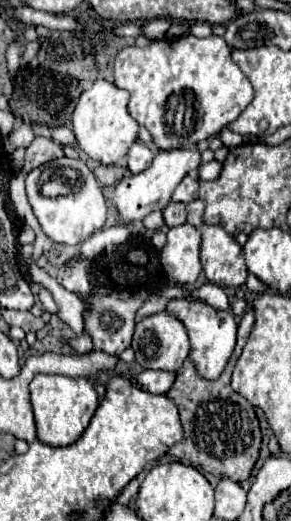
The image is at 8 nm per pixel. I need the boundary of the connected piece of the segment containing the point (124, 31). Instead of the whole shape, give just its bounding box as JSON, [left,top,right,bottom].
[112,23,140,37]

